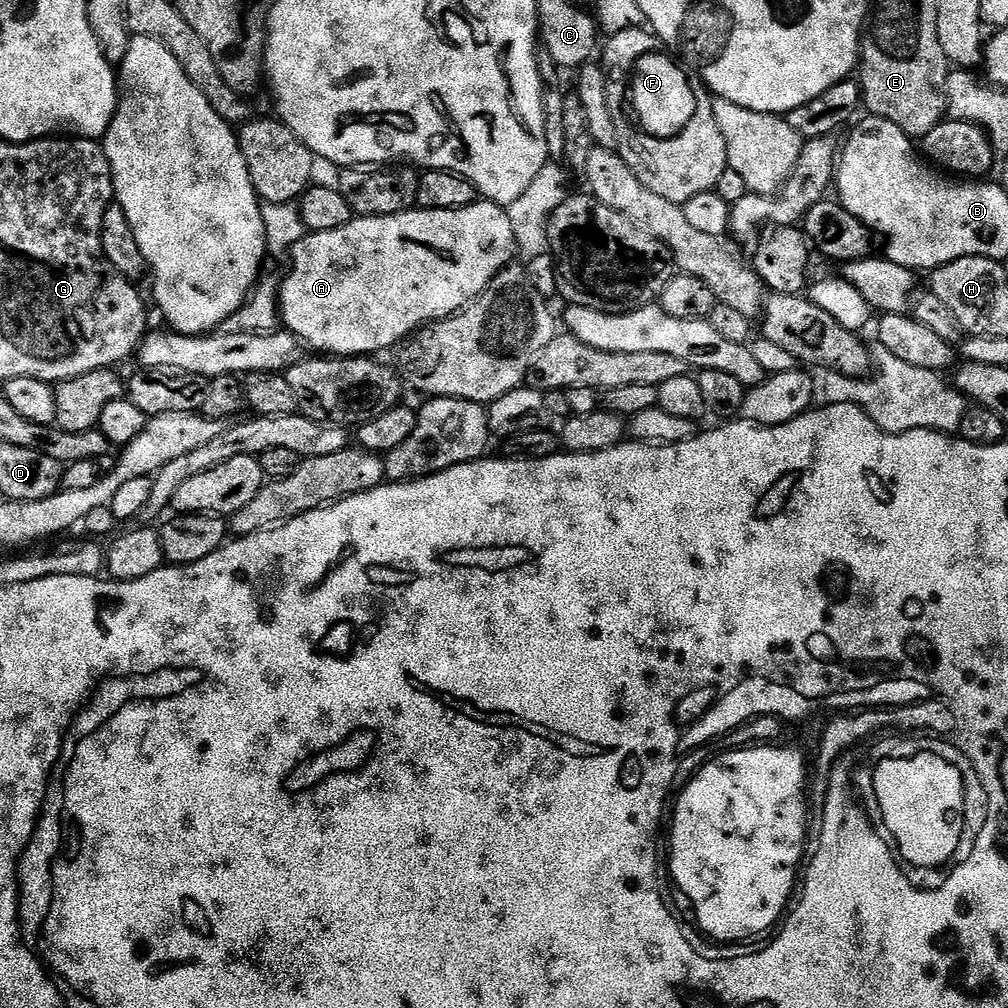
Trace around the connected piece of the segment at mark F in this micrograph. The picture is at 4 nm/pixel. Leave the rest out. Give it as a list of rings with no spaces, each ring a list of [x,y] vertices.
[[[671,51],[667,52],[662,58],[644,58],[640,62],[640,66],[602,66],[604,76],[614,76],[614,80],[618,80],[618,84],[622,86],[622,98],[620,98],[620,108],[618,112],[622,114],[620,120],[614,122],[626,122],[634,132],[638,132],[640,136],[648,134],[648,138],[652,136],[656,142],[664,140],[668,134],[682,130],[682,126],[690,126],[692,122],[696,122],[700,104],[704,98],[714,98],[708,84],[698,78],[698,74],[690,74],[683,64],[679,63]]]

